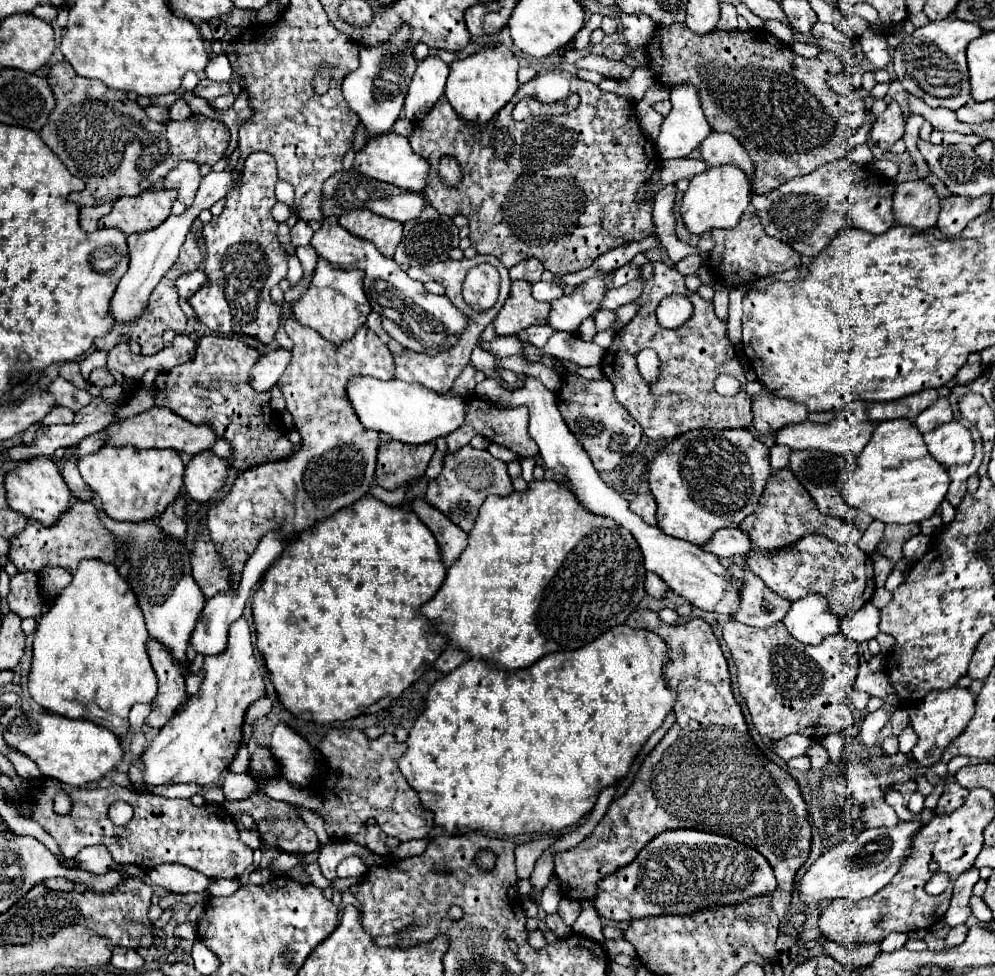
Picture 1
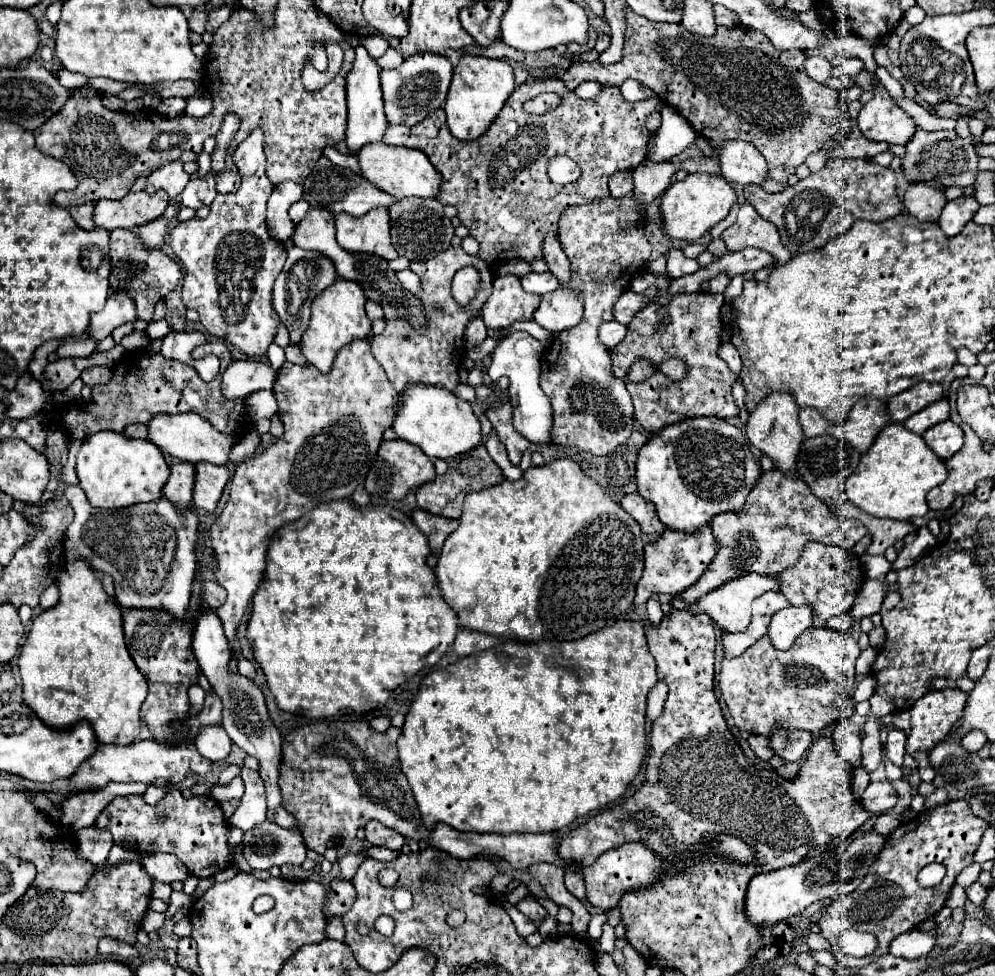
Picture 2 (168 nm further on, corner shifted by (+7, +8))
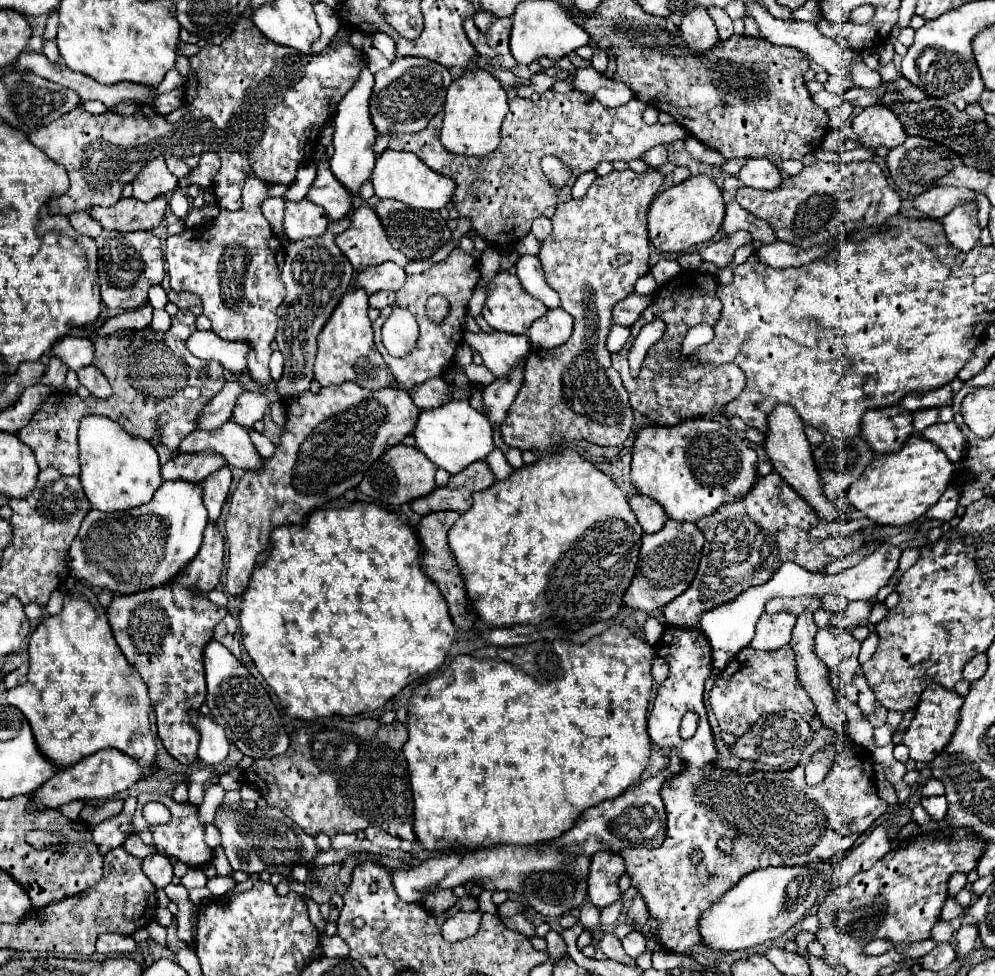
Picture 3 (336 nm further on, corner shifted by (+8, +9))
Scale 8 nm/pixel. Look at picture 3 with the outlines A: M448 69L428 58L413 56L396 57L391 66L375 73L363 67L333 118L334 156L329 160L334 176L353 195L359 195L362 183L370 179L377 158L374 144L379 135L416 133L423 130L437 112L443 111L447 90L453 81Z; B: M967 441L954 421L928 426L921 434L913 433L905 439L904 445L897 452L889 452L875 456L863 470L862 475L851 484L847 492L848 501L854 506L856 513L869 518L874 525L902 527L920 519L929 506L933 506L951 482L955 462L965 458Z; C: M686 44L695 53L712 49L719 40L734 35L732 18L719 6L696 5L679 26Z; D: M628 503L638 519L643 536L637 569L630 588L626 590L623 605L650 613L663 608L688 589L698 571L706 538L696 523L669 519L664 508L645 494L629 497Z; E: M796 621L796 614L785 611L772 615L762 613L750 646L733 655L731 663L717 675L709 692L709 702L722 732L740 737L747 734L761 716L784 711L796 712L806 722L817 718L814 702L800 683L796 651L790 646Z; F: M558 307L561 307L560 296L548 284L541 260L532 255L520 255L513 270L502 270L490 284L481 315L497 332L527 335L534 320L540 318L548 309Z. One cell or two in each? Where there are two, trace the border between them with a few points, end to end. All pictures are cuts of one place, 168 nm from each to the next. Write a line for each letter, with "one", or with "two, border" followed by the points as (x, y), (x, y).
A: two, border (374, 73), (374, 83), (370, 96), (370, 114), (371, 122), (378, 135)
B: two, border (921, 434), (935, 443), (954, 463)
C: two, border (708, 8), (708, 13), (713, 20), (719, 39)
D: two, border (669, 519), (655, 532), (643, 534)
E: two, border (789, 643), (785, 643), (774, 650), (761, 650), (750, 646)
F: two, border (513, 269), (521, 287), (533, 297), (539, 299), (548, 308)

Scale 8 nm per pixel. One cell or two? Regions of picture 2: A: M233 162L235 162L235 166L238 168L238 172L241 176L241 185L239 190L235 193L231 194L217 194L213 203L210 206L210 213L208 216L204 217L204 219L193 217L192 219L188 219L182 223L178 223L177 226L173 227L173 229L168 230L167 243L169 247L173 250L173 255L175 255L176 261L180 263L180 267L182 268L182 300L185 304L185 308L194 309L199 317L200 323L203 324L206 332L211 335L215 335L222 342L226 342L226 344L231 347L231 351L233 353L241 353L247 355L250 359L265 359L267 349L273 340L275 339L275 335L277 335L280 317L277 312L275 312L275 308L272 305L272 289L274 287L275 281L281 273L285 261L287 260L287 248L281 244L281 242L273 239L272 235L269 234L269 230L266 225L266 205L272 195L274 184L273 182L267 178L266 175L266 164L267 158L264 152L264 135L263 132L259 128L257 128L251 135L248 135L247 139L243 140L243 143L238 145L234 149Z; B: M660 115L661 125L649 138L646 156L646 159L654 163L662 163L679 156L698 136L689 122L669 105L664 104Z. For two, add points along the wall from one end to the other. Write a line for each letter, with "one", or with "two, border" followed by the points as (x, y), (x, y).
A: one
B: one

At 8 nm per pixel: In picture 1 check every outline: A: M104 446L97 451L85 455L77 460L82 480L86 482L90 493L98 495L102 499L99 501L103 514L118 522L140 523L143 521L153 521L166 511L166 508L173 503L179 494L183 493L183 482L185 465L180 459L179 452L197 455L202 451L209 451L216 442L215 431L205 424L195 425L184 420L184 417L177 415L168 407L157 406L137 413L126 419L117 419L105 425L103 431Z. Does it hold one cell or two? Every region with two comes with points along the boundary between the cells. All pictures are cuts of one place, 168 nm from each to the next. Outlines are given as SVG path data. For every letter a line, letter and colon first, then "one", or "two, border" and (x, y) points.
A: two, border (104, 444), (115, 446), (131, 445), (137, 448), (172, 448), (178, 452)

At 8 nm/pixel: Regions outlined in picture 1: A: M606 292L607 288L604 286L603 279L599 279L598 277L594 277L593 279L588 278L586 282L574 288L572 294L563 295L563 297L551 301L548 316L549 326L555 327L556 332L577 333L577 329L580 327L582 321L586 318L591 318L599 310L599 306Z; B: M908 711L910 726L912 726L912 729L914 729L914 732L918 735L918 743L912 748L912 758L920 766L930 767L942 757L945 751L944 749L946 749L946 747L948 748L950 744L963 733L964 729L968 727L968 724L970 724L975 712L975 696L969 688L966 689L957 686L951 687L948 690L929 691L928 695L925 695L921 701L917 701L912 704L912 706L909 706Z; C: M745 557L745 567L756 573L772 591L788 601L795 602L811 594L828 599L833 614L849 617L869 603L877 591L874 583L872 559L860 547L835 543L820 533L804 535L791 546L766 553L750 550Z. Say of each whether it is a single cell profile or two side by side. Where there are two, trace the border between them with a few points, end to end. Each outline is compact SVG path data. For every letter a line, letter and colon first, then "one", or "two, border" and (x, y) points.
A: one
B: one
C: one

